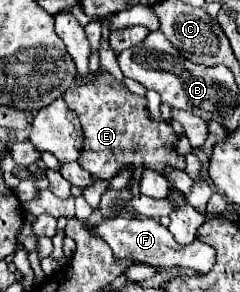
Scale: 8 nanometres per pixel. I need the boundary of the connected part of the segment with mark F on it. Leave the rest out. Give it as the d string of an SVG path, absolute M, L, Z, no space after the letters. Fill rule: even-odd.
M118 215L118 217L112 217L112 219L106 219L102 221L96 229L94 229L94 235L102 237L114 251L114 257L120 257L120 259L132 259L132 261L138 261L138 263L146 263L146 265L154 265L154 267L172 267L172 265L182 265L182 267L194 267L202 273L208 273L214 265L214 259L216 259L216 253L214 253L214 247L202 243L202 241L194 241L186 247L180 247L174 237L170 235L170 231L166 227L162 227L156 219L134 219L134 217L124 217L124 215Z

